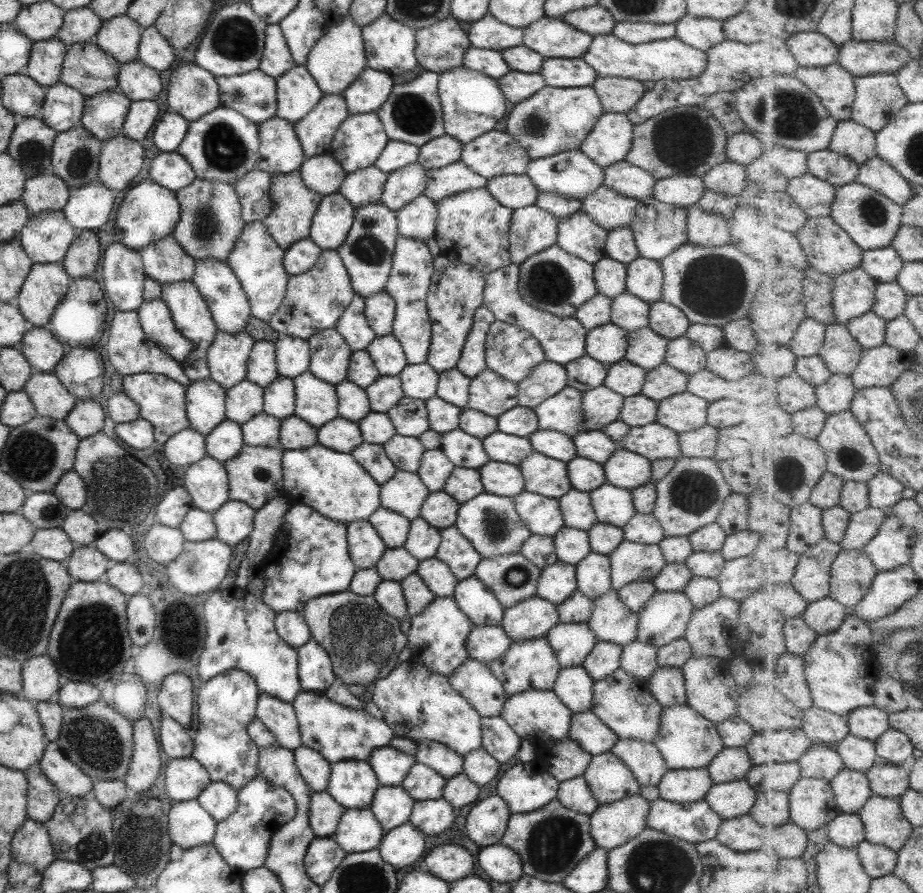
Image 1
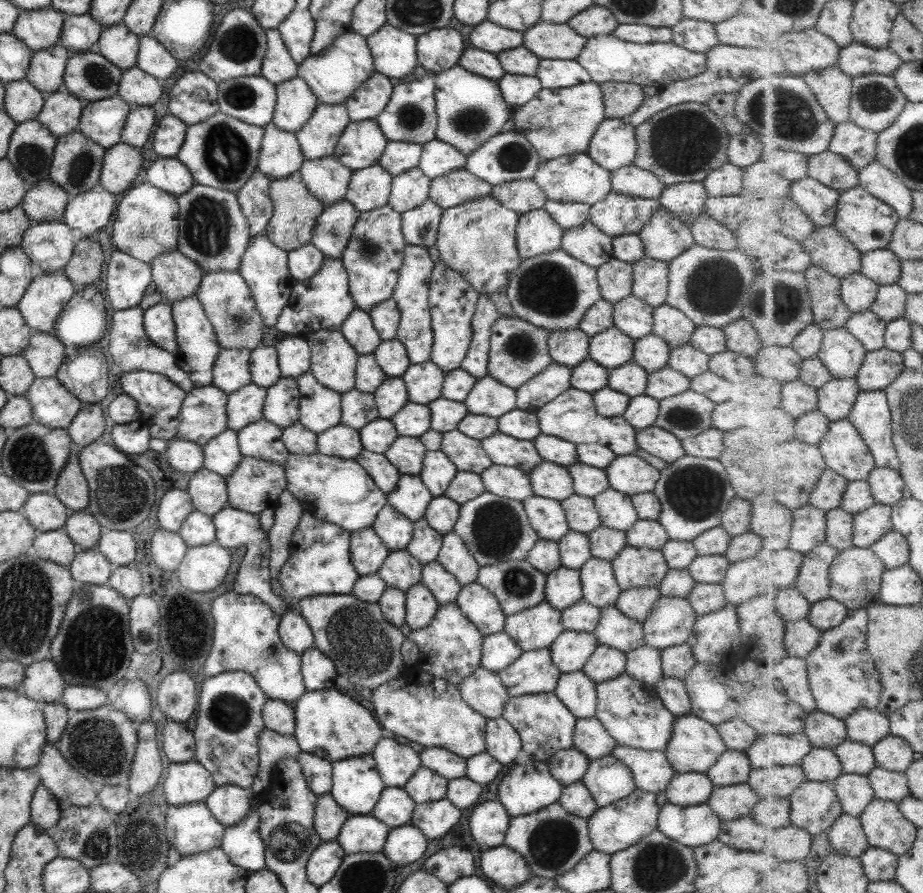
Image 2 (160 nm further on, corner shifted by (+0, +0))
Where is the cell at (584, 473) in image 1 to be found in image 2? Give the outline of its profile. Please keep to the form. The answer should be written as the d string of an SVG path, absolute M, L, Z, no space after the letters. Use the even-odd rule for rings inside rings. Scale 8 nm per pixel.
M579 462L566 466L566 469L572 478L573 492L579 496L595 498L609 487L605 469Z

